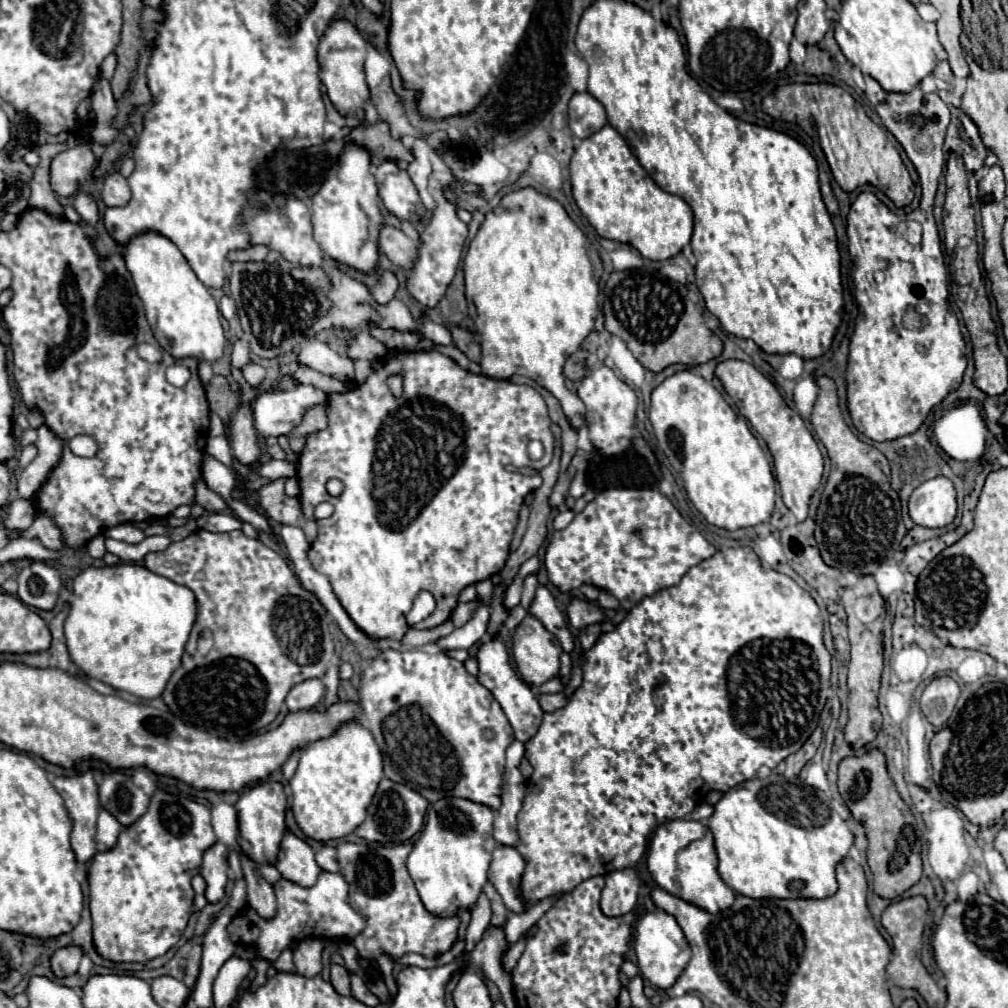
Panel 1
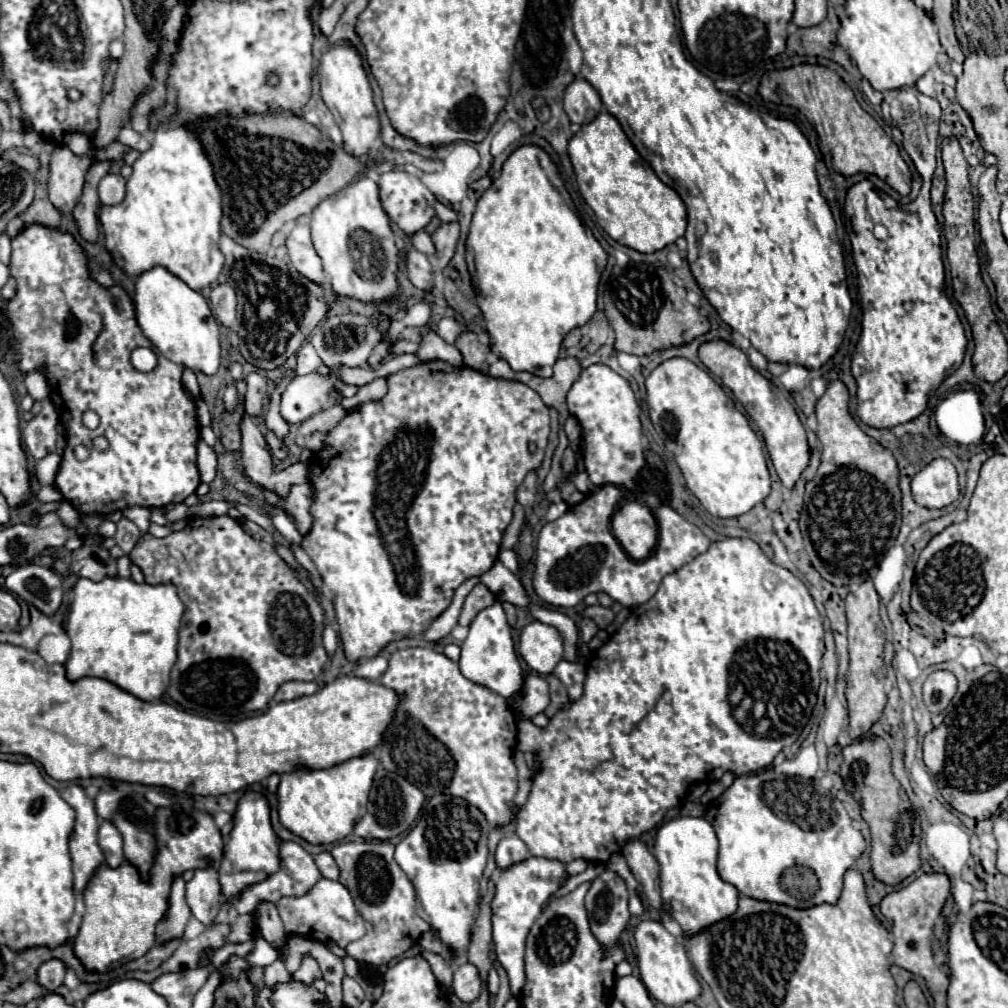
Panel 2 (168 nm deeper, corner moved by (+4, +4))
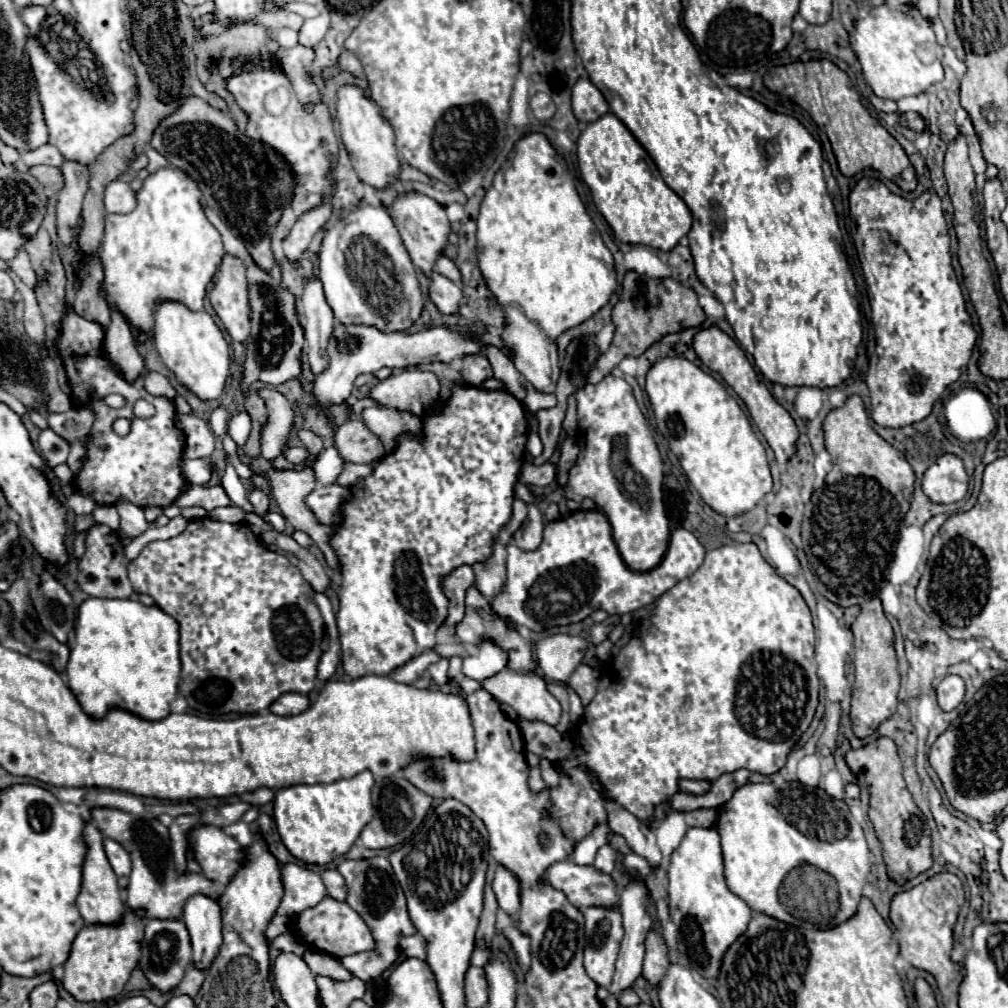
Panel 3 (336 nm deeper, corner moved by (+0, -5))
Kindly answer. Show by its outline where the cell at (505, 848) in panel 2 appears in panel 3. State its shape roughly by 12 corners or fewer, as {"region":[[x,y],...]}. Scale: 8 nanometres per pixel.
{"region":[[497,865],[493,891],[499,907],[515,915],[521,907],[521,883]]}

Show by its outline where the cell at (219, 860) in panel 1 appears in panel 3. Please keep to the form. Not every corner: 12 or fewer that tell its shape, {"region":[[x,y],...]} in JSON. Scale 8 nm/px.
{"region":[[191,895],[183,921],[193,963],[207,969],[219,953],[221,909]]}

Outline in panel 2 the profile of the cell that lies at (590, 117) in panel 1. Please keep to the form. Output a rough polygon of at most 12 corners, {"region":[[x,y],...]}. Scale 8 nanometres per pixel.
{"region":[[583,78],[567,86],[565,112],[589,124],[603,110],[597,90]]}

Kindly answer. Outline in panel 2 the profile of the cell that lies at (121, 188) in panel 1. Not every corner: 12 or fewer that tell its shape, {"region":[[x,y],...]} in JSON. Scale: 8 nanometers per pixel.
{"region":[[107,174],[99,182],[101,204],[125,198],[125,178]]}

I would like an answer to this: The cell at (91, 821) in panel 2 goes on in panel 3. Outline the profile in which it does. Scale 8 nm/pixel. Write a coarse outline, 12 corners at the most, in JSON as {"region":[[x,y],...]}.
{"region":[[85,821],[79,913],[89,925],[117,923],[121,891],[103,835]]}

